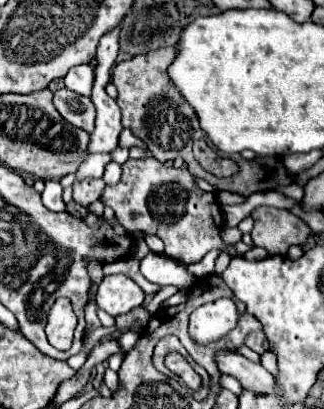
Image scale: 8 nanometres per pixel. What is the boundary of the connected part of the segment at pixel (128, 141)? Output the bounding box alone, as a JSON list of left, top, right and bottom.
[119,128,147,150]

